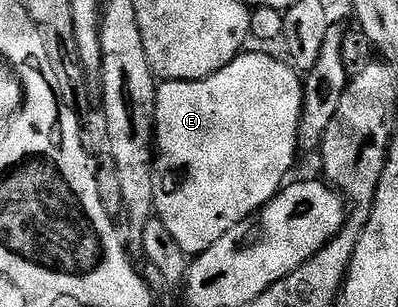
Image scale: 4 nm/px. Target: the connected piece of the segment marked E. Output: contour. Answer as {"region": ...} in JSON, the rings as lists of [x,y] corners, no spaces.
{"region":[[[243,52],[212,76],[195,82],[163,81],[157,87],[154,124],[160,184],[155,188],[154,208],[161,229],[172,232],[172,240],[187,256],[212,248],[220,236],[257,214],[291,177],[294,157],[300,154],[304,82],[293,65],[283,62],[270,54]]]}

